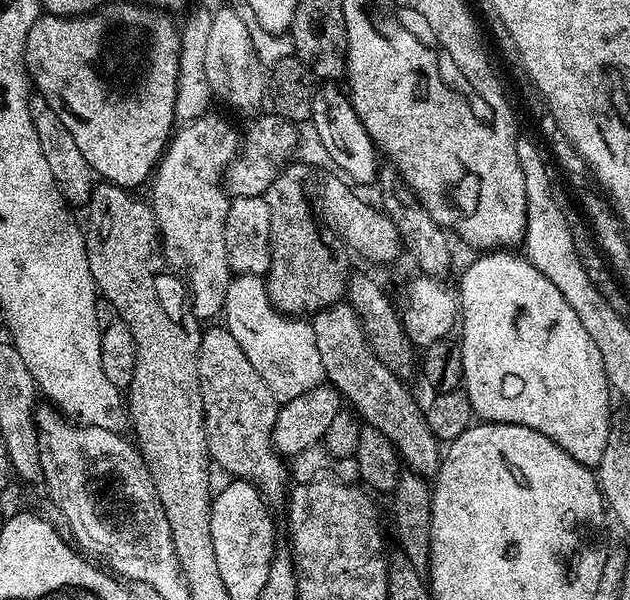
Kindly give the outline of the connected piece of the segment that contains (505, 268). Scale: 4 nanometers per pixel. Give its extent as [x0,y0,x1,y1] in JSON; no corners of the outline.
[459,251,611,467]

